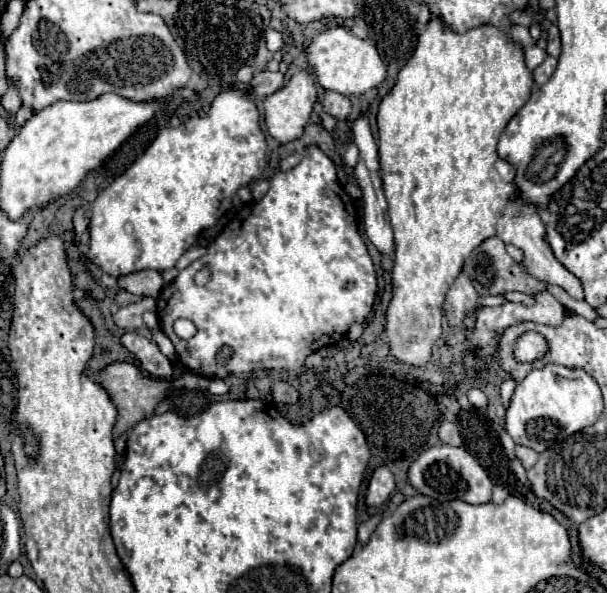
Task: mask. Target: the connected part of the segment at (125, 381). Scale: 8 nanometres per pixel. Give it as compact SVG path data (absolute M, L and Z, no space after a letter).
M111 363L105 369L99 371L97 375L97 383L109 393L111 401L117 407L117 423L113 429L113 437L119 439L125 431L133 429L141 419L153 415L157 403L165 397L167 389L181 385L183 381L173 381L173 383L165 383L165 381L155 381L149 375L141 373L133 363Z

